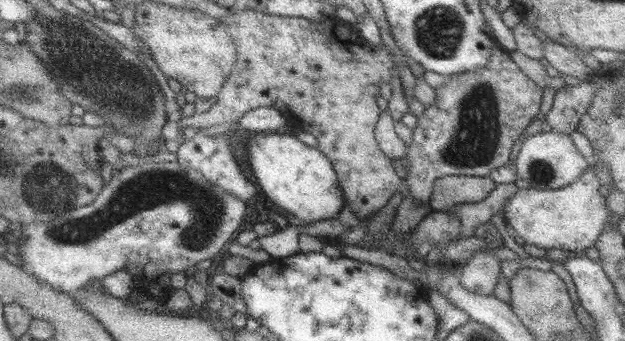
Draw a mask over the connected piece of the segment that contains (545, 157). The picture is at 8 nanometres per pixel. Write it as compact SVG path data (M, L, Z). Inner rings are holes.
M553 129L547 133L535 133L535 135L527 137L523 140L520 150L515 162L519 182L532 189L545 190L566 187L566 185L577 181L590 164L590 160L583 157L570 135L559 133Z

